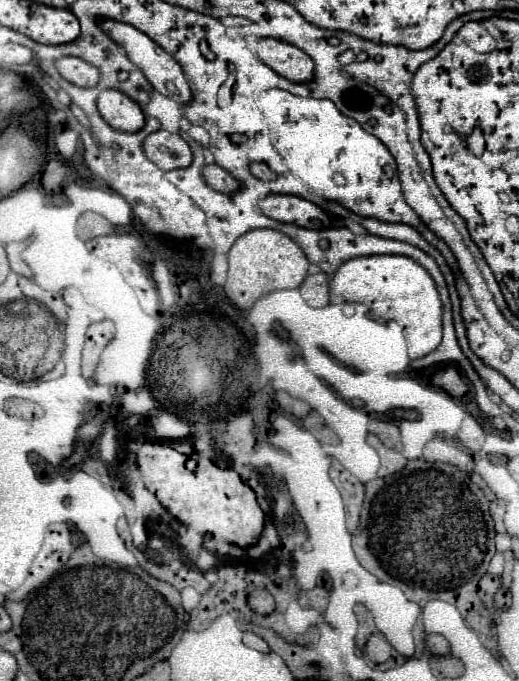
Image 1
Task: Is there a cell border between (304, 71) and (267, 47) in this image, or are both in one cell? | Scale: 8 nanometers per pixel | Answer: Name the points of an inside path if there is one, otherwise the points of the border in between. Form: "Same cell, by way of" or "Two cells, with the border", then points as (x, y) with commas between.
Same cell, by way of (303, 75), (282, 68)

